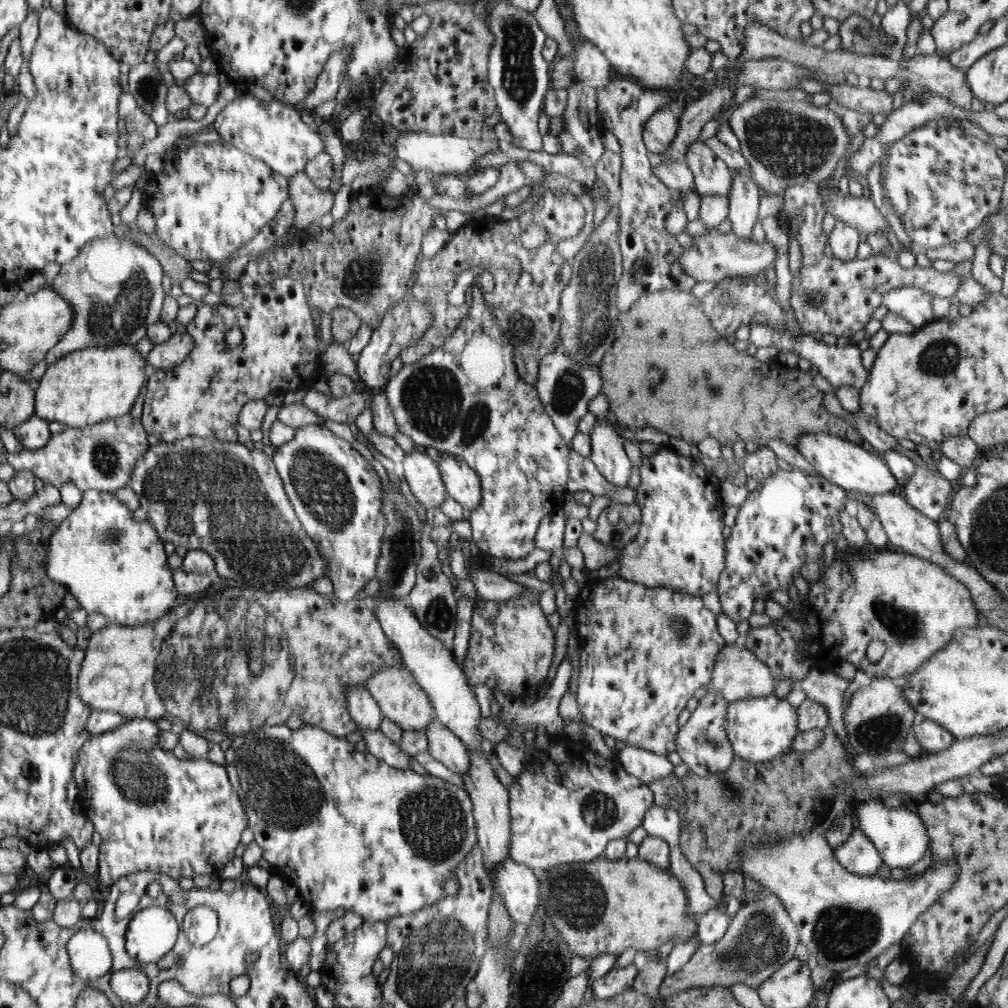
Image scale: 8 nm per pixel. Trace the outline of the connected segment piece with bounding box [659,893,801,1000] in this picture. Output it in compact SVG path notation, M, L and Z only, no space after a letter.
M768 893L767 896L759 901L744 904L734 918L730 919L726 934L718 942L700 945L692 958L682 967L682 970L674 974L668 974L660 985L659 995L664 1000L668 1000L674 994L685 992L692 987L701 987L702 985L706 987L729 987L734 983L744 983L757 988L775 970L778 970L785 962L793 958L799 942L801 942L799 930L790 918L782 901L779 901L776 894Z

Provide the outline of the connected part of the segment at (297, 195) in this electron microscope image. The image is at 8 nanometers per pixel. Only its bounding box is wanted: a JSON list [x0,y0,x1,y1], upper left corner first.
[290,171,334,232]

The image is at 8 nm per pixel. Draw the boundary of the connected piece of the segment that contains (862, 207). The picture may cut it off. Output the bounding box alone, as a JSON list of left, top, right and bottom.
[818,181,889,237]

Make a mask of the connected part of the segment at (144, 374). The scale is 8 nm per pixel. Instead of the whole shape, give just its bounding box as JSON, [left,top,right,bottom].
[35,345,150,428]

